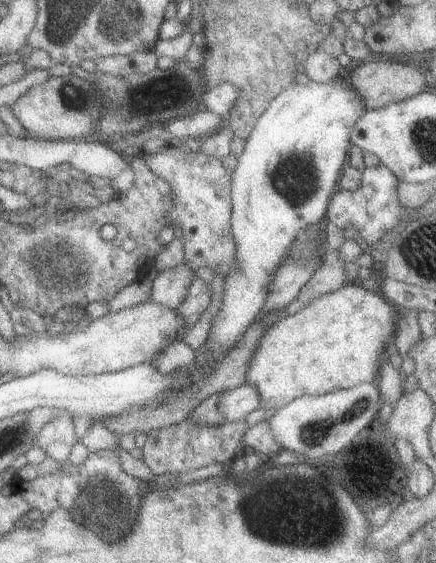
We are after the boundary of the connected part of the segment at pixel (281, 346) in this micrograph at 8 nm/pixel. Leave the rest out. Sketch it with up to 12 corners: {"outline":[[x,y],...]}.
{"outline":[[345,282],[264,331],[244,372],[276,411],[375,381],[394,305]]}

